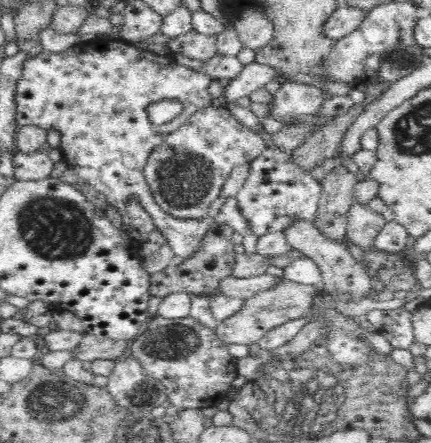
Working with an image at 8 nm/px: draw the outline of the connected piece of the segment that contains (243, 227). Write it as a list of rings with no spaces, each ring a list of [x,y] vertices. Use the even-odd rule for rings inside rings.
[[[86,38],[61,53],[33,50],[31,56],[25,60],[21,79],[17,83],[16,120],[22,126],[34,125],[45,130],[59,131],[61,140],[59,148],[68,168],[74,170],[79,179],[85,180],[95,190],[104,193],[109,205],[119,211],[126,209],[129,200],[136,199],[152,217],[156,229],[165,236],[165,242],[172,248],[174,255],[184,259],[189,257],[198,248],[201,238],[213,223],[227,224],[236,229],[246,239],[247,253],[253,254],[257,252],[259,237],[248,231],[248,225],[238,211],[235,197],[223,195],[218,197],[208,209],[207,215],[199,219],[179,219],[158,206],[144,175],[146,159],[150,151],[161,143],[162,137],[167,132],[181,127],[194,111],[211,106],[211,95],[207,90],[211,81],[213,79],[210,75],[202,70],[197,71],[181,65],[170,55],[156,55],[146,48],[137,48],[124,40]],[[171,99],[181,104],[181,111],[171,121],[164,123],[163,127],[151,123],[147,113],[149,105]]]

